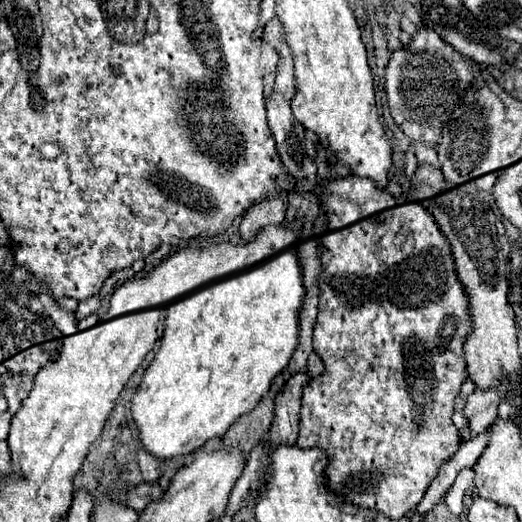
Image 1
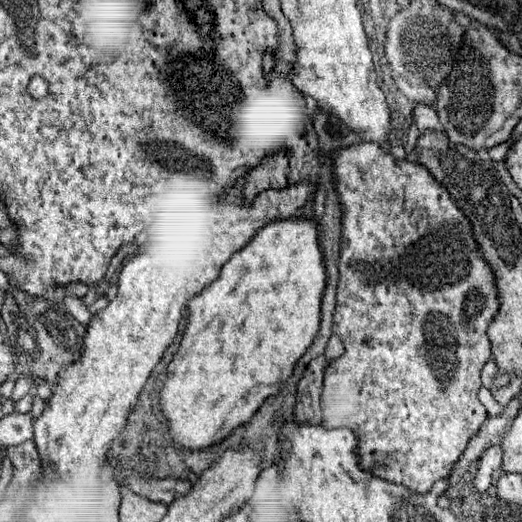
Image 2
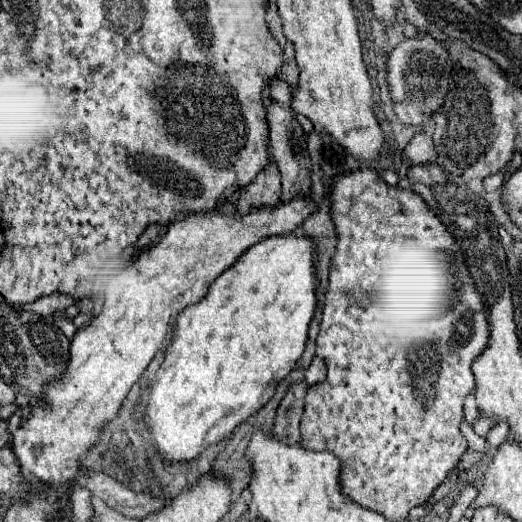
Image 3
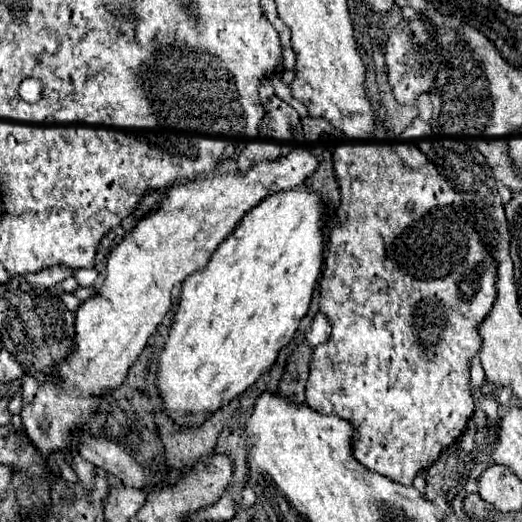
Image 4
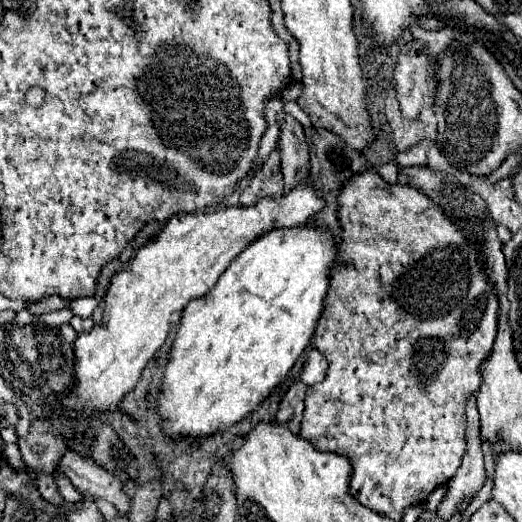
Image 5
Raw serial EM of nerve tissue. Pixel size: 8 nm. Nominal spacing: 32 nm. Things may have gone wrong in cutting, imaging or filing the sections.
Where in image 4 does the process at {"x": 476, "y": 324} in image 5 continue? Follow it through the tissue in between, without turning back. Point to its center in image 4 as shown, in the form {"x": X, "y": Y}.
{"x": 407, "y": 278}

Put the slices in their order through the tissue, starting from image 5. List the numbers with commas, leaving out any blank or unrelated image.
5, 4, 3, 2, 1

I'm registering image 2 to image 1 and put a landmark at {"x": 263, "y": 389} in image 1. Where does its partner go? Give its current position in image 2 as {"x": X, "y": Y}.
{"x": 285, "y": 374}

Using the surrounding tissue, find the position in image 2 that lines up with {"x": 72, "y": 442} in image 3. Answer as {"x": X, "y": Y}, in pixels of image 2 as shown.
{"x": 94, "y": 431}

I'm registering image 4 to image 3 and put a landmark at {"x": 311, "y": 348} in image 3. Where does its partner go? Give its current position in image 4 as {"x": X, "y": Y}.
{"x": 314, "y": 309}

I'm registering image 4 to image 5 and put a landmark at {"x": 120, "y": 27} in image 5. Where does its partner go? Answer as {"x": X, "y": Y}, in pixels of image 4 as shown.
{"x": 113, "y": 16}

